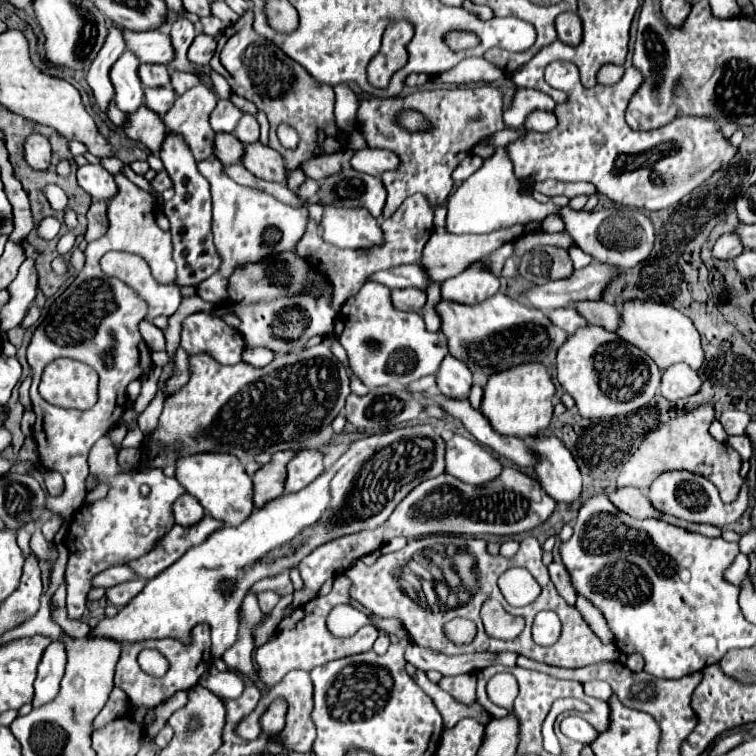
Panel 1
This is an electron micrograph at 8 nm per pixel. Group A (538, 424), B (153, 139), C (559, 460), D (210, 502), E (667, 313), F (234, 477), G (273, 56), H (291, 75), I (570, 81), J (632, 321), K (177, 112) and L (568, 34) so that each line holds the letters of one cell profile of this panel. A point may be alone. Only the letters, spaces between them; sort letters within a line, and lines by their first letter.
A
B
C
D F
E J
G H
I
K
L

